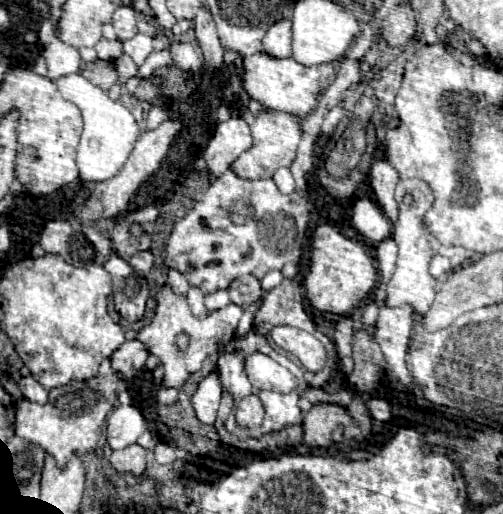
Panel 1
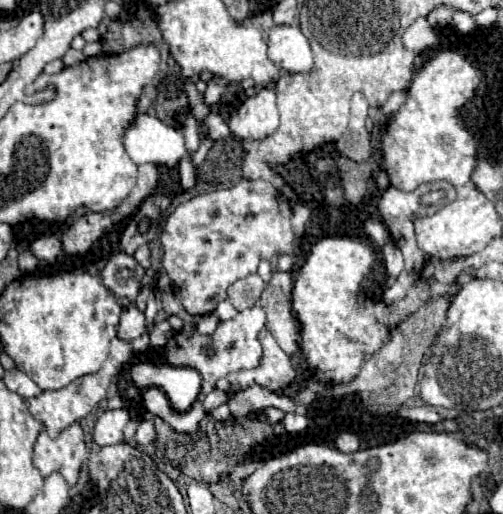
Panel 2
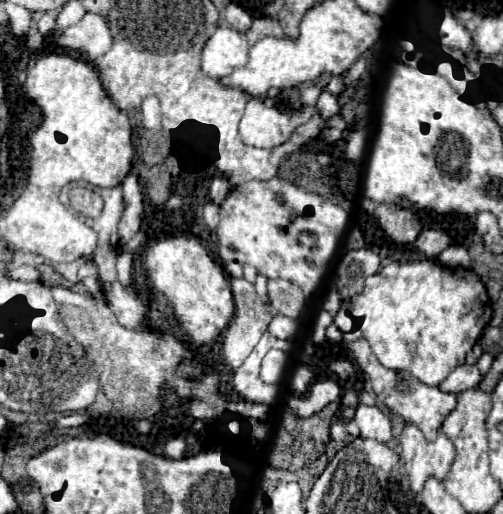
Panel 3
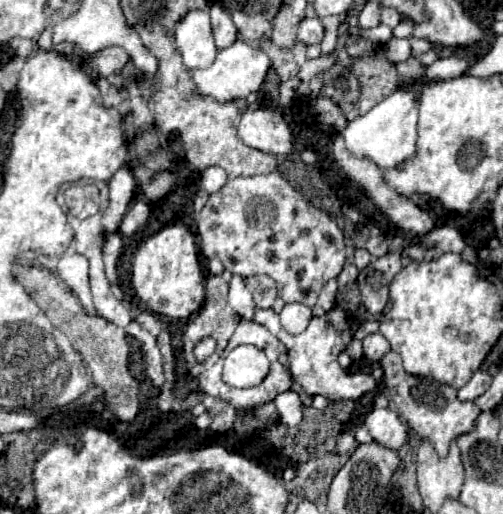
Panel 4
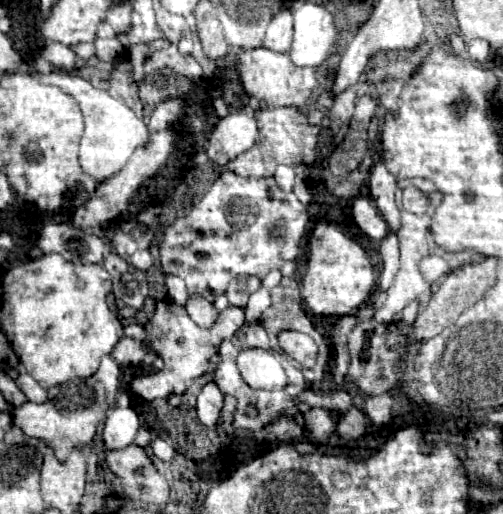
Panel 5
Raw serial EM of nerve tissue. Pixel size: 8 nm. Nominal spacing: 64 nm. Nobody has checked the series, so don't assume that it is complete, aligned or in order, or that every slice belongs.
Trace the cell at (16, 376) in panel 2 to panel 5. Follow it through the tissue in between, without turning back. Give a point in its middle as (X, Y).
(35, 393)

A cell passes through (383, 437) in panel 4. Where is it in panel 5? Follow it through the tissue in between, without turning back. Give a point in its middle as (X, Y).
(120, 428)

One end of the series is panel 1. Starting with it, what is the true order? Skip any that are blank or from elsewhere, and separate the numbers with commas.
1, 5, 4, 3, 2

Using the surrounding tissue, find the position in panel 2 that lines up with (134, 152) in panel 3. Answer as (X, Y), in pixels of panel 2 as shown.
(376, 150)

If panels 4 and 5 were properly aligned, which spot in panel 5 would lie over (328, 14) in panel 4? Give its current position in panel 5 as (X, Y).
(174, 14)

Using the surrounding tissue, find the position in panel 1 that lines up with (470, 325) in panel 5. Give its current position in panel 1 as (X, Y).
(470, 325)

